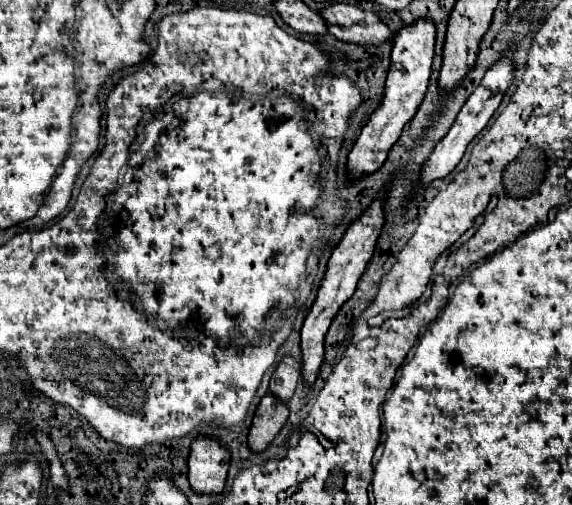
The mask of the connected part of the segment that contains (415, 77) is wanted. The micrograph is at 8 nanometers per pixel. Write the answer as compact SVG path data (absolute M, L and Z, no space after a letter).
M420 18L410 26L404 26L394 34L392 40L392 66L388 70L384 98L378 110L370 116L368 124L362 128L352 152L348 154L348 178L360 180L366 174L374 174L386 162L392 144L398 142L404 126L414 118L420 102L426 96L432 60L434 60L434 44L436 44L436 26L432 18Z

